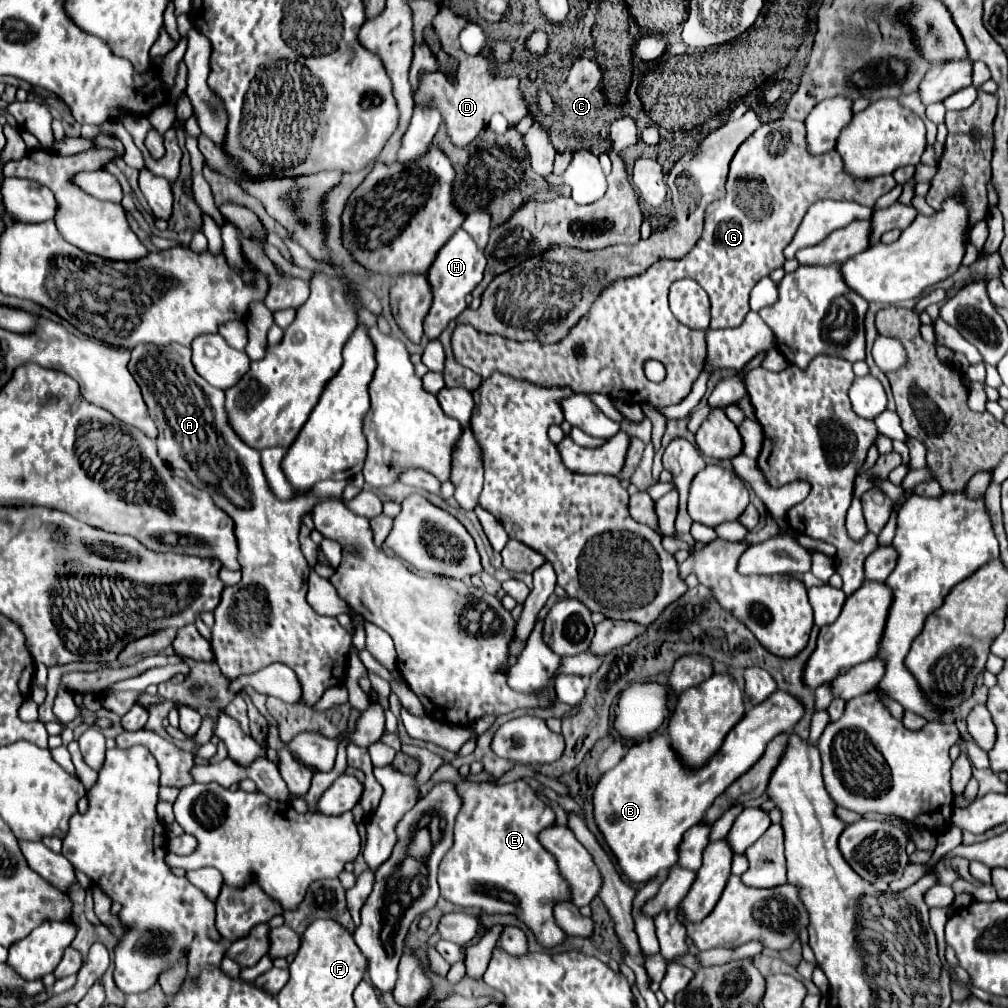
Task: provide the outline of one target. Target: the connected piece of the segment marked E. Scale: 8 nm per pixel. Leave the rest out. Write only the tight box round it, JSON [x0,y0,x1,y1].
[440,780,572,948]

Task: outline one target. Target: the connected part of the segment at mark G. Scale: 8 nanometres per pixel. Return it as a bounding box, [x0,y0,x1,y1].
[452,118,896,406]

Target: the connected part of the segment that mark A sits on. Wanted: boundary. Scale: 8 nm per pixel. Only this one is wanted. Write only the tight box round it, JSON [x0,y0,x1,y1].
[128,344,352,706]

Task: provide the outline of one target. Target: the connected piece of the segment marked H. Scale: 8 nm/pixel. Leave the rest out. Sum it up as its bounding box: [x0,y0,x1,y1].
[424,230,486,340]

